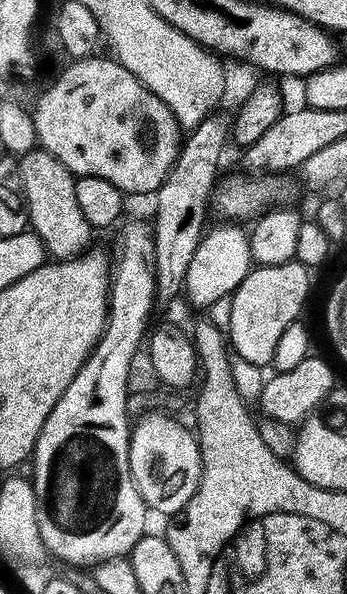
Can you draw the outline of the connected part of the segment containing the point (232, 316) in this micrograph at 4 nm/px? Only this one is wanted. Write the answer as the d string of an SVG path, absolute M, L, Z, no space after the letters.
M293 259L281 265L262 265L249 269L246 279L232 292L228 309L228 327L226 337L234 350L235 356L246 359L246 363L261 367L271 366L274 359L274 347L278 347L278 339L286 327L297 324L300 312L308 301L308 273L309 266L301 265Z

